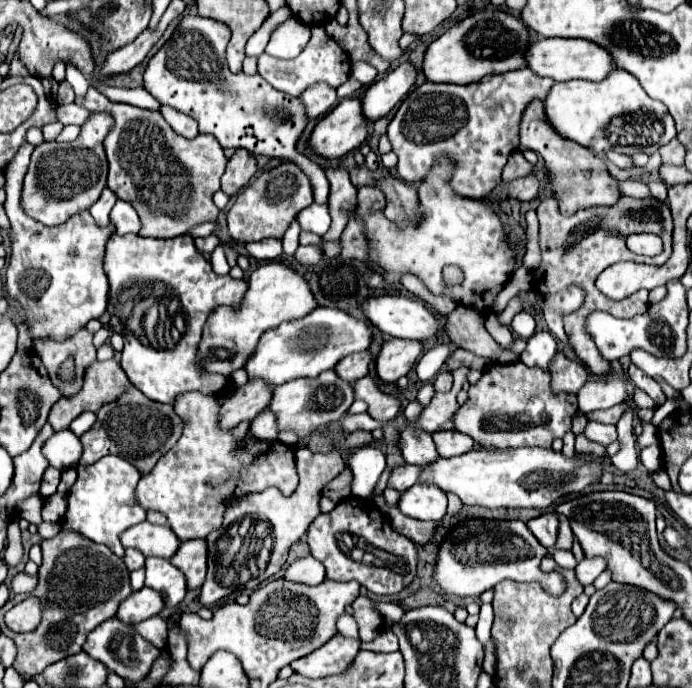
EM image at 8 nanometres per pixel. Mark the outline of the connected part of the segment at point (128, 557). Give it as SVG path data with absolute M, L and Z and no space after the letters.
M126 549L124 563L126 563L126 567L128 567L130 571L140 569L140 567L144 567L144 555L142 555L138 549Z

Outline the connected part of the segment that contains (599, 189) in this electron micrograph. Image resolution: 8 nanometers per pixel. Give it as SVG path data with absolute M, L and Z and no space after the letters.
M540 99L528 103L520 119L520 147L532 149L534 153L542 155L550 175L552 175L552 191L560 197L560 211L564 215L572 215L574 211L588 207L588 205L612 205L620 197L616 181L608 175L602 157L584 151L578 143L568 143L560 139L544 119L544 105Z

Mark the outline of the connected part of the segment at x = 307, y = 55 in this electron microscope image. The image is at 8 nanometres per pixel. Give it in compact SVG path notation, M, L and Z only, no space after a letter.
M312 25L312 37L310 37L308 45L304 47L304 51L302 51L296 59L274 59L274 57L262 53L262 55L258 57L258 73L260 73L274 89L284 91L284 93L290 95L290 97L300 97L300 95L308 89L308 85L314 85L314 83L320 83L320 81L328 83L328 85L334 87L334 89L340 87L340 85L348 79L348 75L350 75L350 59L348 59L348 55L344 55L344 49L324 31L322 25Z

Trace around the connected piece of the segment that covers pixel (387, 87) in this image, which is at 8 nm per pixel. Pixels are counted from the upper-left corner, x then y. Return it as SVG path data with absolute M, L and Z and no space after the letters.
M402 63L394 71L386 73L378 83L372 83L362 95L366 117L376 121L394 109L412 91L416 73L418 71L412 63Z

